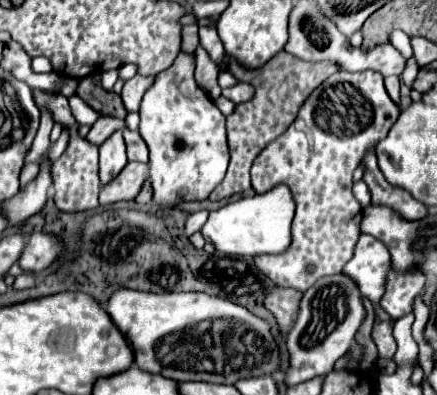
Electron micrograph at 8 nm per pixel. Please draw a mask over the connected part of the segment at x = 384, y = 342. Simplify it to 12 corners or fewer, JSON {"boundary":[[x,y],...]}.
{"boundary":[[389,322],[373,326],[381,358],[393,358],[397,344]]}

